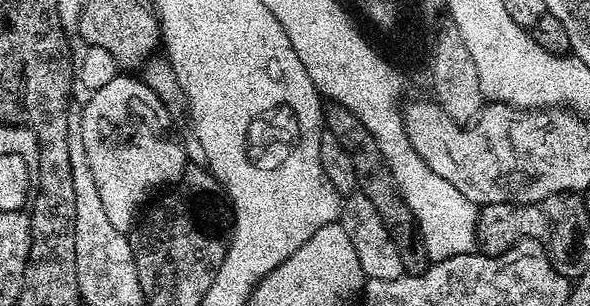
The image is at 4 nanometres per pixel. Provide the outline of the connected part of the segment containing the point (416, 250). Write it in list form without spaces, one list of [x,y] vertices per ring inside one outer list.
[[[335,102],[329,103],[324,108],[322,124],[327,131],[334,134],[334,138],[338,138],[338,142],[342,142],[346,154],[350,154],[350,162],[354,162],[357,189],[366,194],[370,202],[374,202],[374,210],[378,210],[382,226],[390,230],[390,238],[394,238],[394,246],[398,246],[398,258],[402,258],[405,273],[410,276],[421,276],[428,269],[430,257],[424,241],[418,235],[414,214],[410,206],[406,206],[400,191],[396,189],[396,183],[390,174],[390,166],[382,150],[378,150],[378,142],[374,142],[374,134],[370,134],[370,130],[366,130],[366,126],[362,126],[362,122],[358,122],[358,118],[350,114],[350,110]]]

